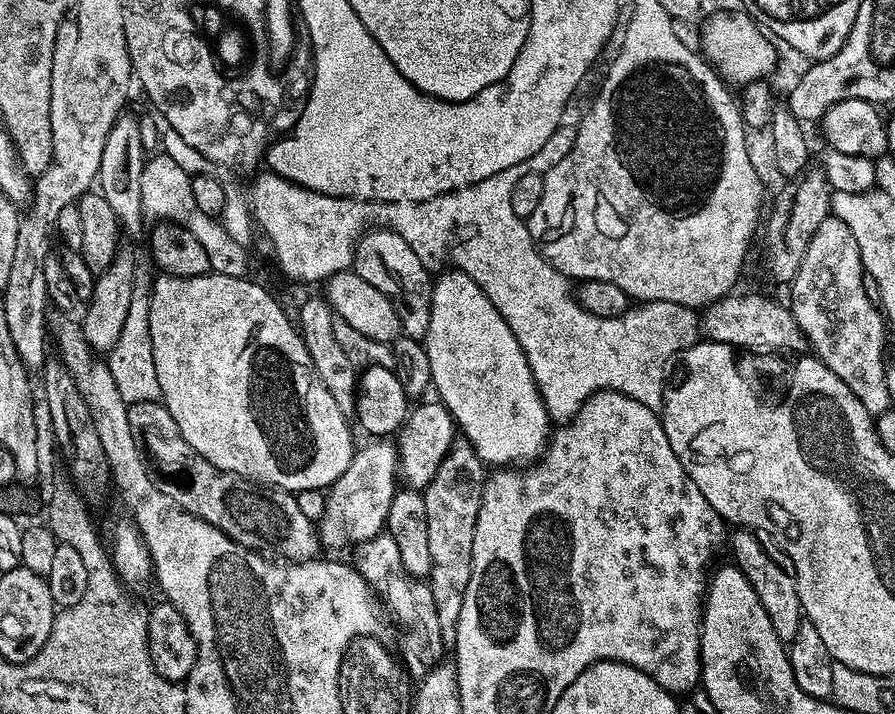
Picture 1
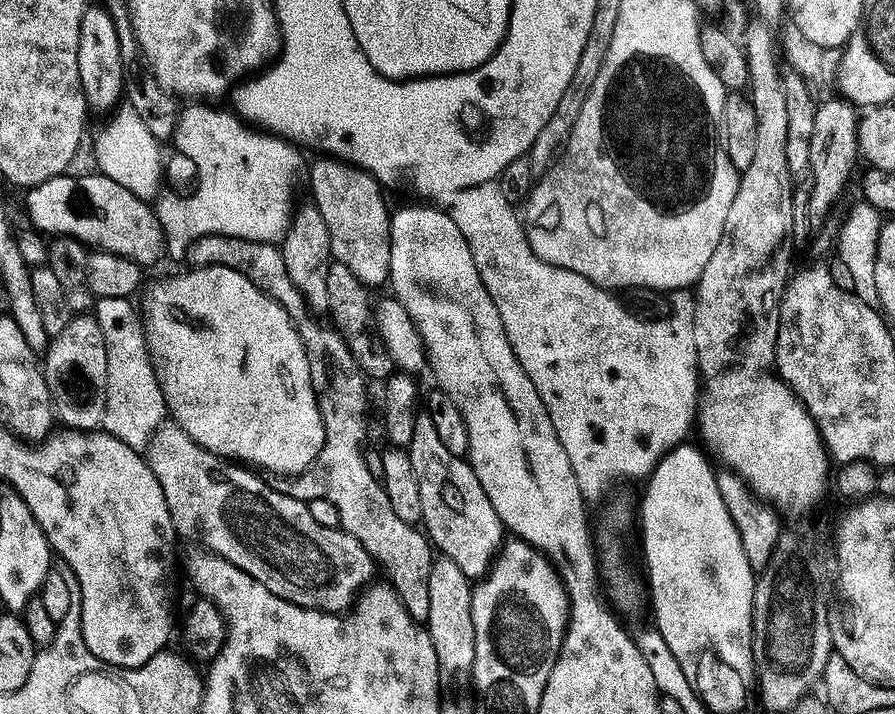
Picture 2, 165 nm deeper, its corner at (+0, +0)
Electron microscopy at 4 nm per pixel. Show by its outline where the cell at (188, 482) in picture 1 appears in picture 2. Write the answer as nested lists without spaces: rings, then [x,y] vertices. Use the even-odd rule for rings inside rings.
[[[165,422],[148,443],[146,459],[150,470],[154,470],[154,478],[158,478],[162,486],[162,494],[166,494],[170,518],[177,533],[183,539],[185,536],[193,540],[196,543],[193,545],[211,552],[213,556],[221,556],[226,562],[238,566],[238,570],[250,574],[254,582],[262,582],[270,594],[306,610],[338,616],[347,613],[361,593],[377,579],[376,561],[349,532],[318,526],[305,501],[277,492],[271,483],[263,480],[263,475],[207,452],[194,442],[194,438],[190,438],[190,434],[186,434],[181,424]]]

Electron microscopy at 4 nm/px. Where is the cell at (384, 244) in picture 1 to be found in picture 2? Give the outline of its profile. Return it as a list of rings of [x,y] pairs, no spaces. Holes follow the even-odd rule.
[[[320,158],[312,168],[314,207],[322,214],[330,230],[330,246],[335,263],[350,266],[362,283],[373,290],[387,285],[392,278],[392,212],[384,201],[385,189],[368,172],[335,158]]]

